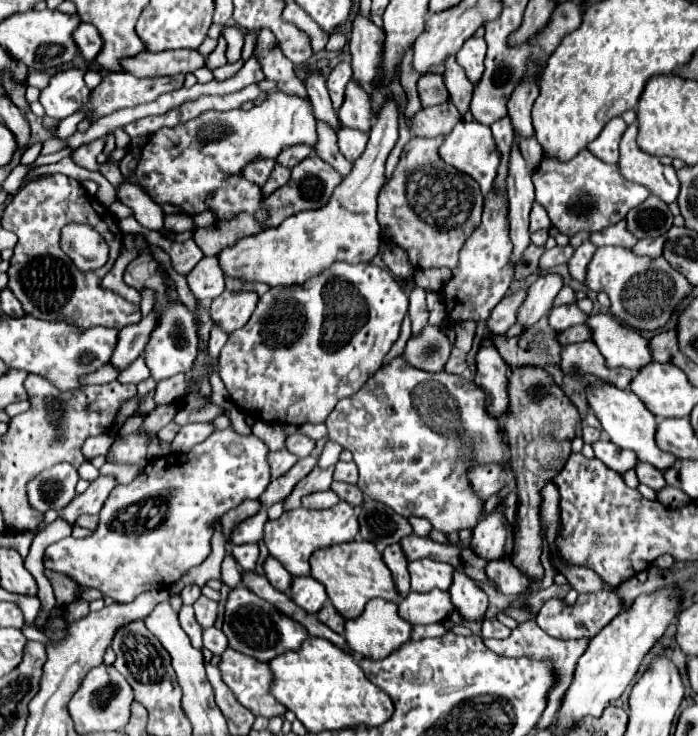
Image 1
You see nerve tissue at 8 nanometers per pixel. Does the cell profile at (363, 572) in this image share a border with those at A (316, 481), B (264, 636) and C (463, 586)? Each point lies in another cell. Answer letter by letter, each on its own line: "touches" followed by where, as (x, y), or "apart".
A: apart
B: apart
C: apart

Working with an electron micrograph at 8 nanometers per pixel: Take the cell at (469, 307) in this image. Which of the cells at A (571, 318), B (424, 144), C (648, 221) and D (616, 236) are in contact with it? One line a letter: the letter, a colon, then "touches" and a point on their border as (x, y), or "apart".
A: apart
B: touches (470, 235)
C: apart
D: apart

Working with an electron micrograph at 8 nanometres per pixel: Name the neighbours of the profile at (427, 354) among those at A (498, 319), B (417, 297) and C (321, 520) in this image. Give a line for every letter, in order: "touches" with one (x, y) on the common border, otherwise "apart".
A: apart
B: touches (421, 330)
C: apart

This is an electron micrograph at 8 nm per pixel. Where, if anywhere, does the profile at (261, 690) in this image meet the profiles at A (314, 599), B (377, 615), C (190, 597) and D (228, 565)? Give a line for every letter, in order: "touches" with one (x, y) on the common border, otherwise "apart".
A: apart
B: apart
C: apart
D: apart

